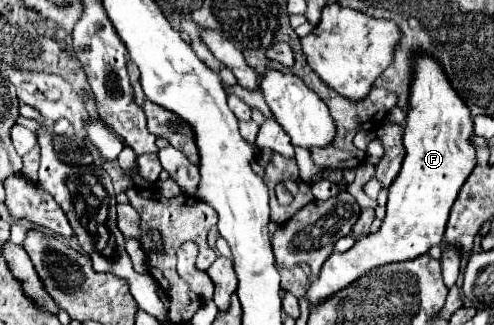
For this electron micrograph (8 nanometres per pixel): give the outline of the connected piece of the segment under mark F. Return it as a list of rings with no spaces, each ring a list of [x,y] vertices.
[[[414,55],[414,71],[410,83],[410,99],[406,111],[404,127],[404,149],[406,157],[398,179],[388,189],[388,205],[382,227],[376,233],[360,237],[352,249],[338,253],[334,251],[330,259],[322,265],[320,275],[312,281],[306,291],[310,305],[322,303],[330,295],[346,289],[354,279],[362,277],[366,271],[388,263],[400,263],[416,259],[428,253],[430,247],[440,245],[448,221],[452,203],[458,197],[460,187],[468,179],[476,163],[476,149],[472,143],[474,123],[470,109],[462,103],[462,97],[450,87],[446,71],[434,55]]]

